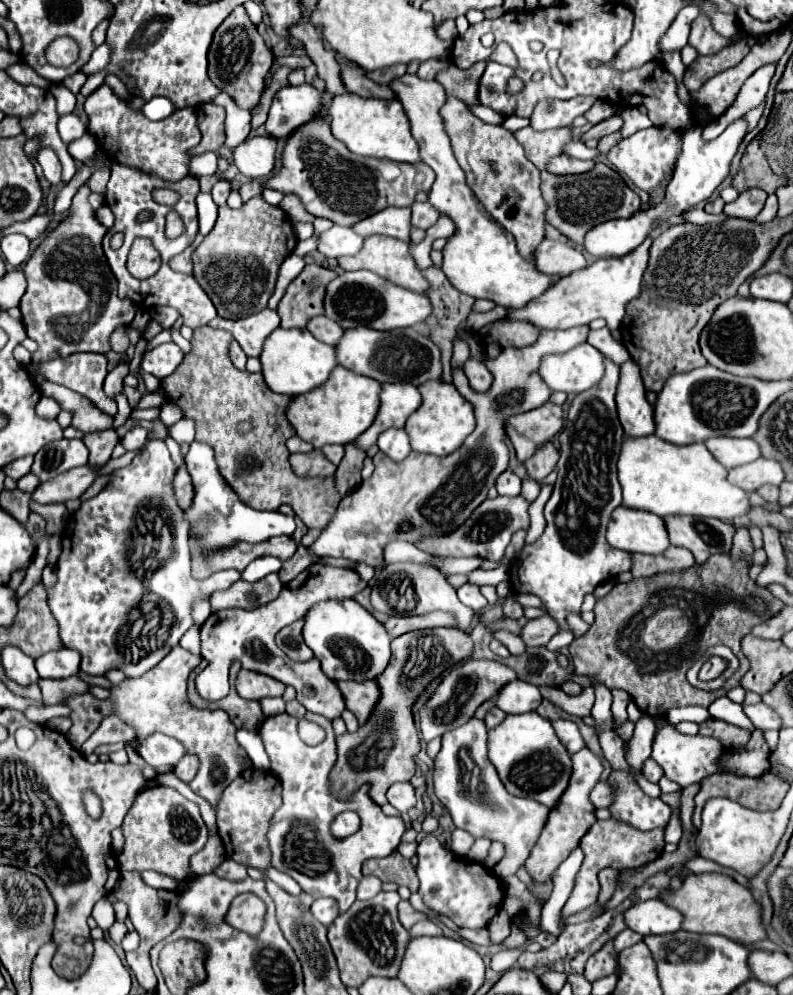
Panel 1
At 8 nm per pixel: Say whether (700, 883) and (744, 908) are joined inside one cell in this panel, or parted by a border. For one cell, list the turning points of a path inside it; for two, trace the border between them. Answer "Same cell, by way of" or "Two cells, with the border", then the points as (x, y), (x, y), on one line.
Same cell, by way of (724, 888)

